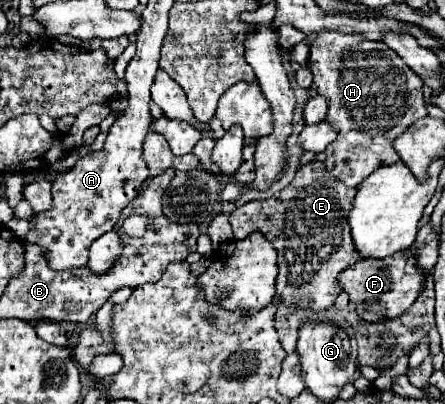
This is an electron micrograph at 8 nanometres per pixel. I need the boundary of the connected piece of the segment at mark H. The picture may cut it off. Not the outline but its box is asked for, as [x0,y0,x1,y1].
[308,32,426,186]

